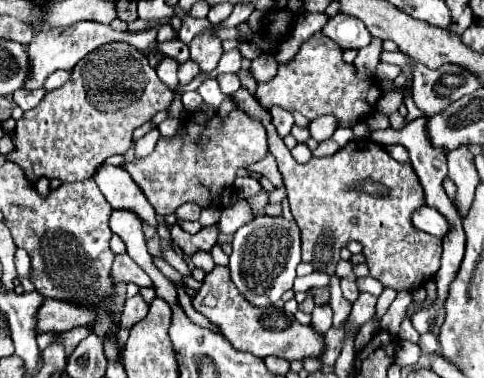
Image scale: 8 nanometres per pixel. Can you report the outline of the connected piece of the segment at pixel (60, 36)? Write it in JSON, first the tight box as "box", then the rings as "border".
{"box":[23,21,160,89],"border":[[[81,21],[73,27],[61,27],[61,29],[51,29],[51,31],[43,31],[43,33],[37,33],[33,37],[33,41],[29,43],[27,47],[27,57],[29,57],[29,73],[27,73],[27,79],[23,83],[23,89],[39,89],[43,87],[43,81],[47,79],[47,75],[51,75],[53,71],[57,69],[67,69],[71,71],[73,65],[83,59],[87,53],[91,53],[91,49],[97,49],[105,43],[111,43],[111,41],[127,41],[131,45],[135,45],[137,49],[146,50],[153,39],[156,39],[157,32],[160,26],[155,27],[145,33],[135,33],[133,37],[125,35],[125,33],[117,33],[113,31],[109,25],[103,25],[103,23],[93,23],[93,21]]]}

